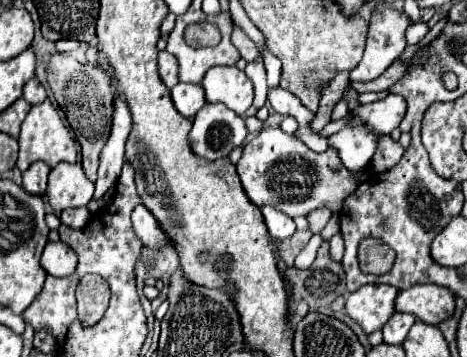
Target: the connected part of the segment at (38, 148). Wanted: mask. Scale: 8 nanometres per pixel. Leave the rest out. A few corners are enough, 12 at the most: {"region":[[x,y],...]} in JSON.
{"region":[[46,99],[32,105],[20,131],[16,167],[76,163],[70,129]]}

